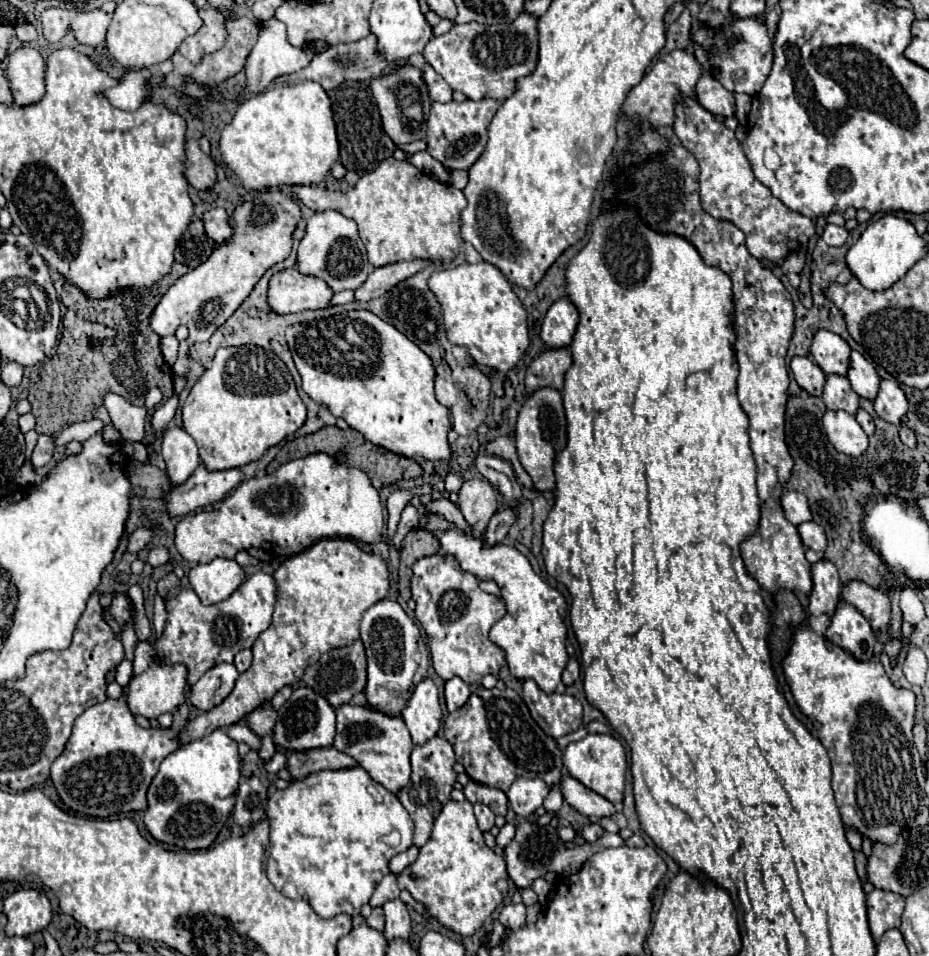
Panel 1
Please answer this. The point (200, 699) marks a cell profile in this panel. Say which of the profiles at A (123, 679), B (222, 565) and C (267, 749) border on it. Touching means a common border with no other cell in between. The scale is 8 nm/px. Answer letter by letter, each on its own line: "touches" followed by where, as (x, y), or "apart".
A: apart
B: apart
C: apart

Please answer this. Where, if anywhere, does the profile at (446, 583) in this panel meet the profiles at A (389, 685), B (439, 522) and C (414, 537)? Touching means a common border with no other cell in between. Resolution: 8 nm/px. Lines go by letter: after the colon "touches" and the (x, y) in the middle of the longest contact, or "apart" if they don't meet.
A: touches (428, 651)
B: apart
C: touches (412, 569)

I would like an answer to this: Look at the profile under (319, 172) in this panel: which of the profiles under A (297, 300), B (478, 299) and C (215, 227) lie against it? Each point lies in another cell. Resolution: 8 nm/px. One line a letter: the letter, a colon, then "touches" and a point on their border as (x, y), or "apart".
A: apart
B: apart
C: apart

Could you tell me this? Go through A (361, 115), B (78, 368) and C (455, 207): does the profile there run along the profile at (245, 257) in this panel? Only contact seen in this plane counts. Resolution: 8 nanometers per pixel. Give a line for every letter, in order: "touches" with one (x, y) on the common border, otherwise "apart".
A: apart
B: touches (159, 302)
C: touches (294, 198)

